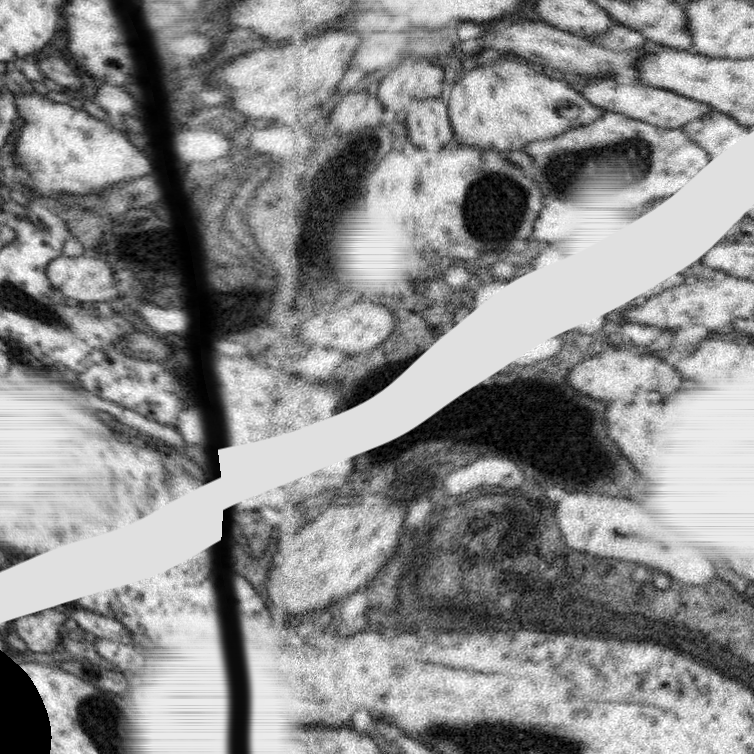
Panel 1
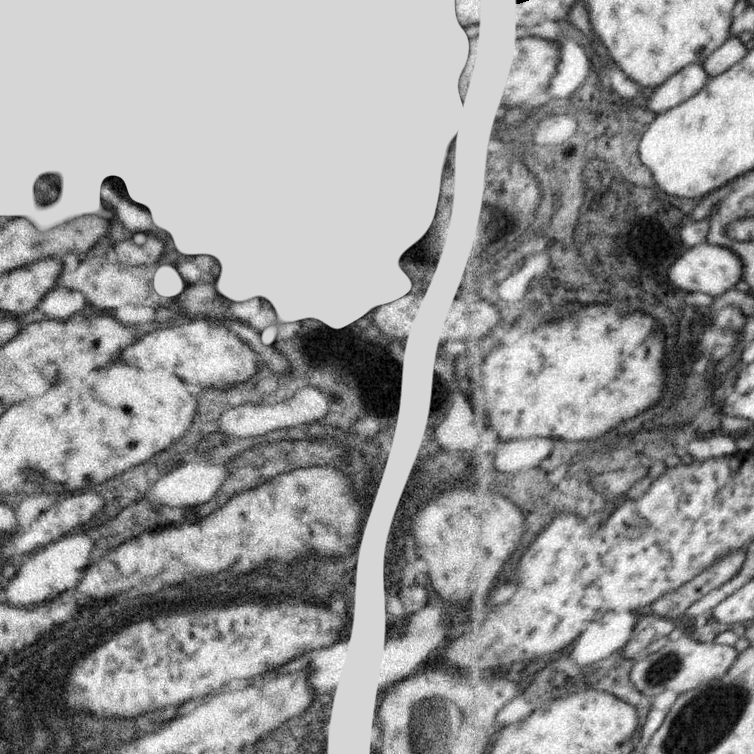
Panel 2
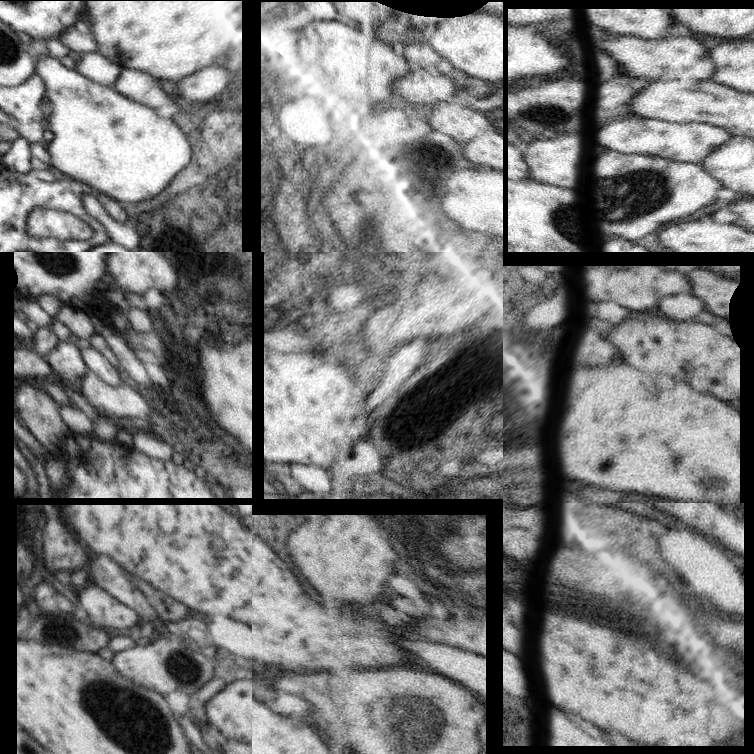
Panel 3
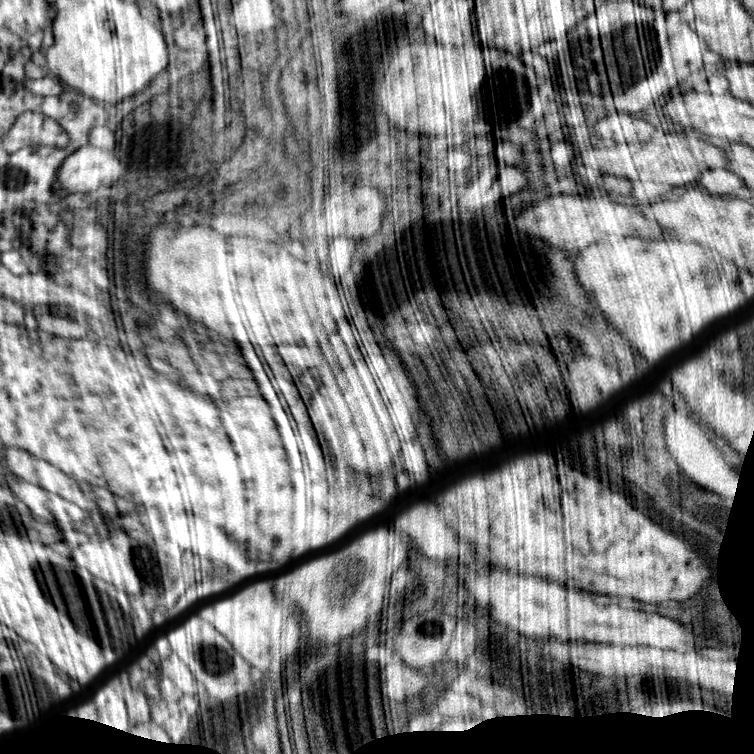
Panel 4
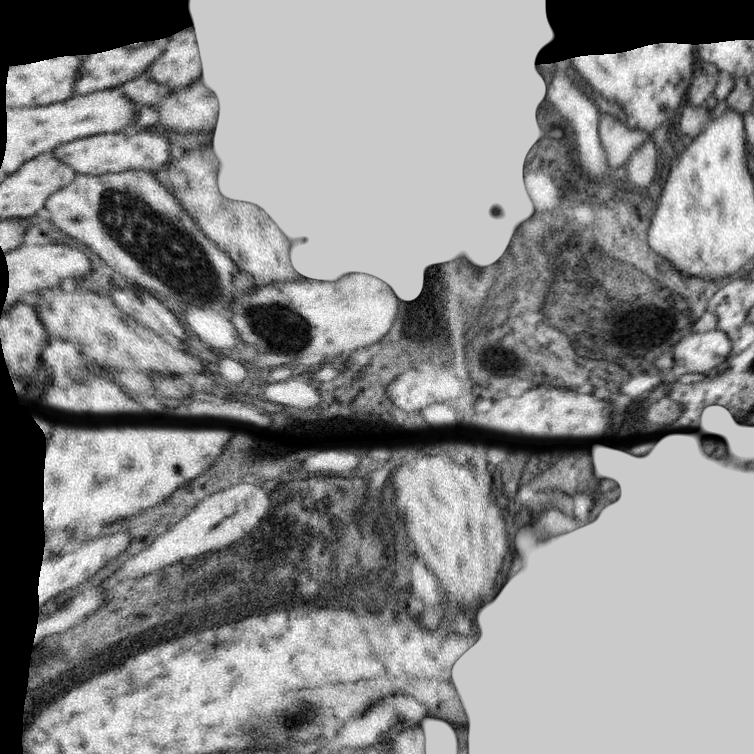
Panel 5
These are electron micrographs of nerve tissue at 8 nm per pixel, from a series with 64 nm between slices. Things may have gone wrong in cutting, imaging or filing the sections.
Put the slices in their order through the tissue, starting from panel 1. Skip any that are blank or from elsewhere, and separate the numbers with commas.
1, 5, 4, 3, 2

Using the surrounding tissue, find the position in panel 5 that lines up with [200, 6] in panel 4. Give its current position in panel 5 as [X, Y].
[603, 181]

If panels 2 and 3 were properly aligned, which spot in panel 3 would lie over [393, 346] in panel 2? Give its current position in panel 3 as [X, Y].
[440, 352]

